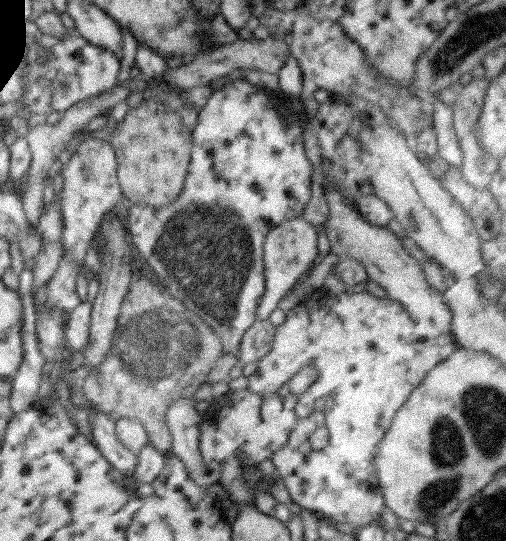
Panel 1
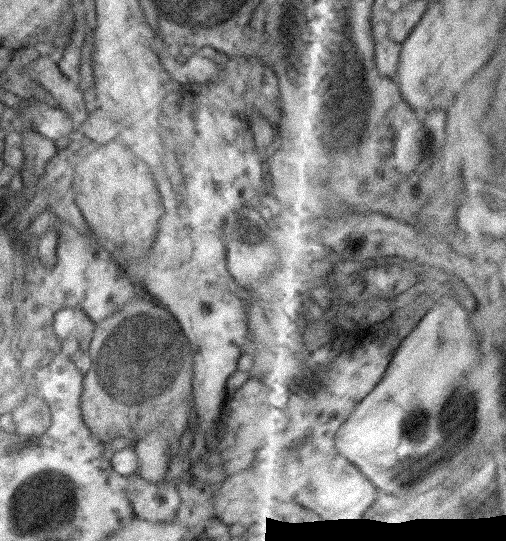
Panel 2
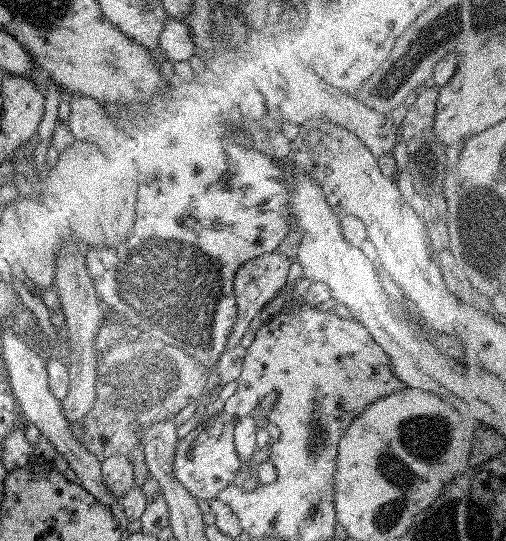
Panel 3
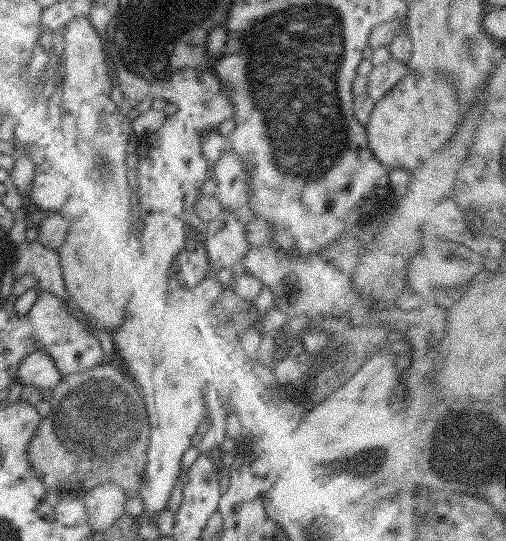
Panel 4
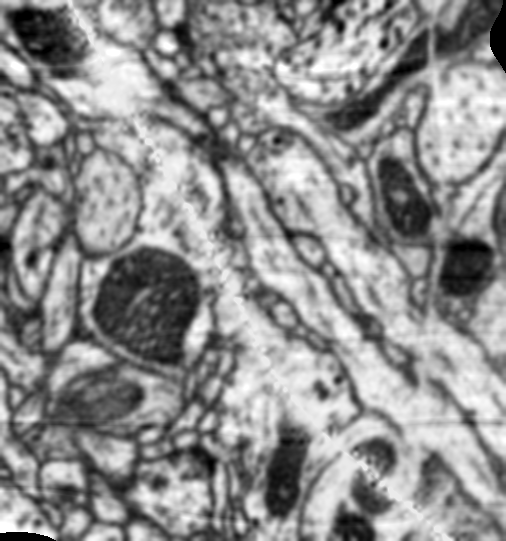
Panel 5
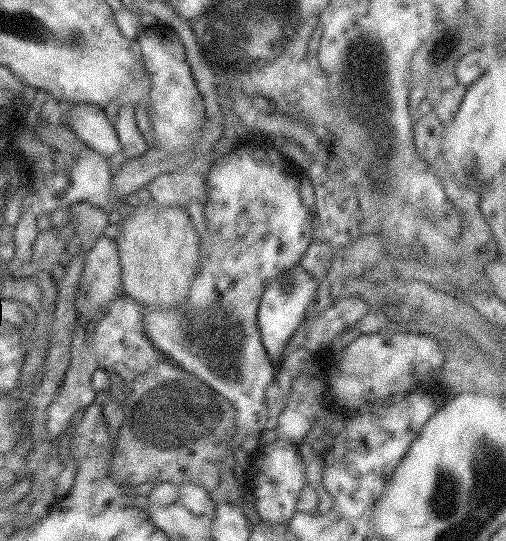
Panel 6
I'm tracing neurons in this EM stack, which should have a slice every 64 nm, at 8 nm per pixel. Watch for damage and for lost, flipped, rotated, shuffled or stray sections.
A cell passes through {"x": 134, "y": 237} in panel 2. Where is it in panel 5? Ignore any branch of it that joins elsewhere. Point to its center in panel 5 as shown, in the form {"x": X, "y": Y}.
{"x": 108, "y": 197}

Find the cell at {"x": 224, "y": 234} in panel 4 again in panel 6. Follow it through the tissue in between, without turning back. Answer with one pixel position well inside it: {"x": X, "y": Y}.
{"x": 358, "y": 258}

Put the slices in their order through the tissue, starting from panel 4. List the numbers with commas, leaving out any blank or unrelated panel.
4, 2, 6, 1, 3, 5

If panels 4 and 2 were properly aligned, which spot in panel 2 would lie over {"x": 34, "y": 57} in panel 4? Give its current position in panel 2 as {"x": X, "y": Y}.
{"x": 62, "y": 8}

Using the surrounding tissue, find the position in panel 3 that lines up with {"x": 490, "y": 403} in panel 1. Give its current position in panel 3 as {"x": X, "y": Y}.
{"x": 435, "y": 432}

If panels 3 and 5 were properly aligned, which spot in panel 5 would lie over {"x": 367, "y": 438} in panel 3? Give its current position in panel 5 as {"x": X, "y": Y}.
{"x": 329, "y": 491}

